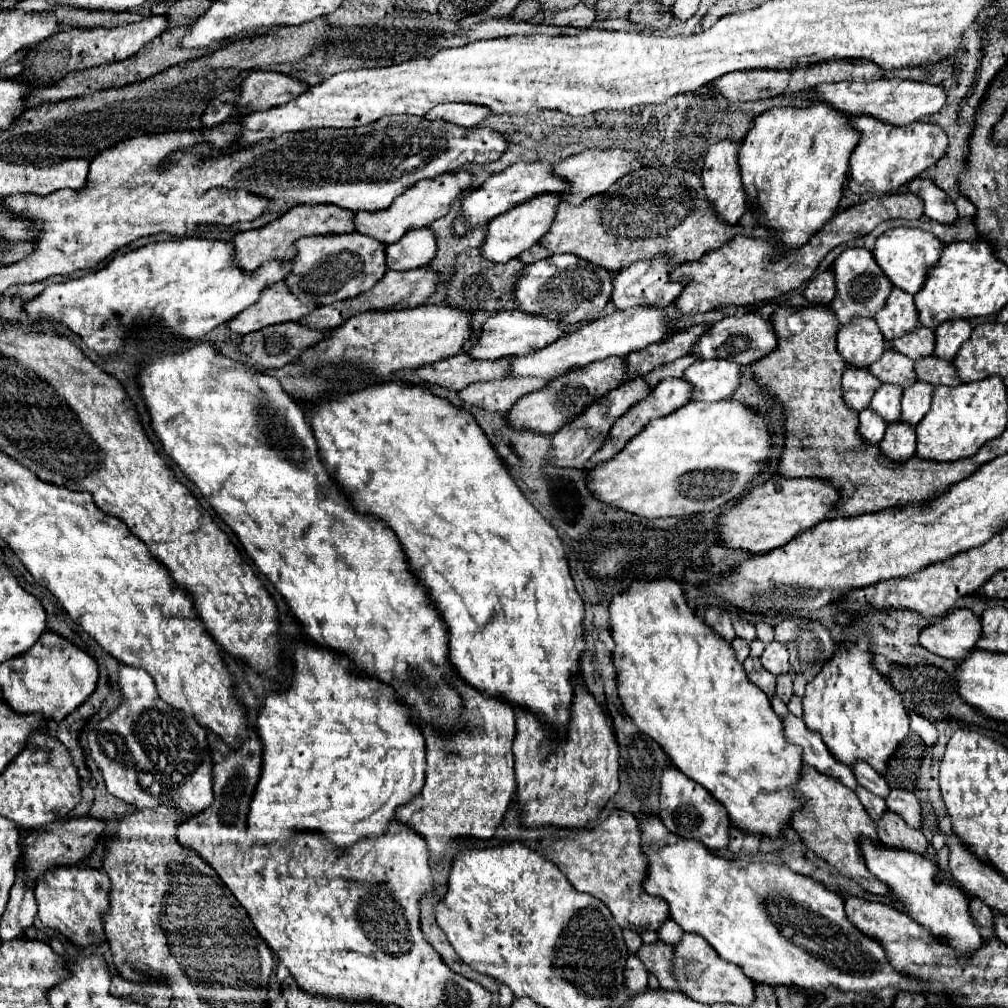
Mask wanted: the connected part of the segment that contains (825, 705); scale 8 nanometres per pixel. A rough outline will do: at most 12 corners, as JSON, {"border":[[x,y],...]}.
{"border":[[867,633],[839,643],[803,721],[875,771],[909,733]]}

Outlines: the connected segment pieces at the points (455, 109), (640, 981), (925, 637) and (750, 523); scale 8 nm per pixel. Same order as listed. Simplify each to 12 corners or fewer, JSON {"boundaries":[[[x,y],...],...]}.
{"boundaries":[[[443,103],[427,119],[461,127],[483,123],[493,111],[475,103]],[[629,955],[623,975],[633,995],[647,989],[647,969]],[[955,609],[919,631],[919,645],[967,657],[981,637],[981,619]],[[775,475],[719,519],[731,549],[769,553],[825,521],[827,479]]]}

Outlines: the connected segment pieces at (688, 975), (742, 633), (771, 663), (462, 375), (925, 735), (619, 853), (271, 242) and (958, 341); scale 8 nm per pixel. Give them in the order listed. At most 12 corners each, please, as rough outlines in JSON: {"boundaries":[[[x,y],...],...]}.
{"boundaries":[[[701,937],[675,945],[673,977],[699,1003],[753,1003],[753,983]],[[733,621],[739,637],[749,643],[757,637],[755,625],[749,621]],[[777,641],[765,647],[763,667],[773,675],[789,671],[785,645]],[[467,353],[425,365],[427,383],[461,391],[511,375],[511,357],[473,359]],[[911,713],[911,731],[925,741],[937,743],[939,733],[929,719]],[[613,809],[575,839],[543,839],[577,891],[623,929],[655,931],[665,901],[641,889],[637,819]],[[297,205],[233,239],[235,261],[253,271],[293,259],[305,235],[349,233],[355,213]],[[965,319],[935,329],[935,355],[953,361],[973,333]]]}

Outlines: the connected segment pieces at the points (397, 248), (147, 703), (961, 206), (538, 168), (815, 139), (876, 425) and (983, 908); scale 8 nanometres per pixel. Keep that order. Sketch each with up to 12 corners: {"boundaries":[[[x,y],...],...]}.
{"boundaries":[[[431,227],[387,245],[387,267],[425,267],[437,253]],[[119,663],[121,703],[87,733],[137,809],[213,803],[205,729]],[[965,195],[955,201],[959,215],[973,217],[977,207]],[[519,161],[463,197],[455,231],[543,193],[569,181],[549,161]],[[829,103],[755,117],[739,167],[783,249],[833,215],[859,135]],[[871,407],[859,413],[859,433],[869,443],[883,439],[887,423]],[[969,899],[977,925],[993,927],[993,911],[979,899]]]}

